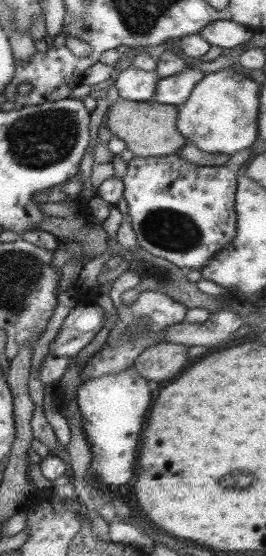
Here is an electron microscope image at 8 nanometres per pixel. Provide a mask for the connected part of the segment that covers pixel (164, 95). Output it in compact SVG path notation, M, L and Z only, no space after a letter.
M187 67L177 75L171 75L159 80L155 88L153 102L167 105L181 105L191 95L195 84L203 79L205 73L199 68Z

